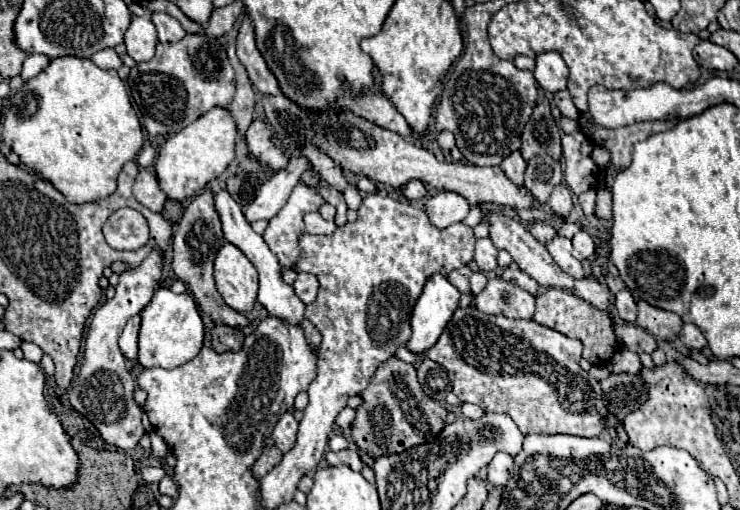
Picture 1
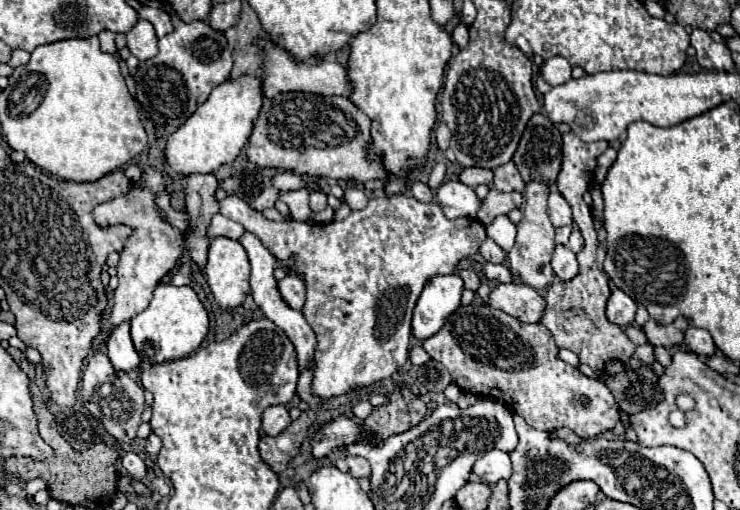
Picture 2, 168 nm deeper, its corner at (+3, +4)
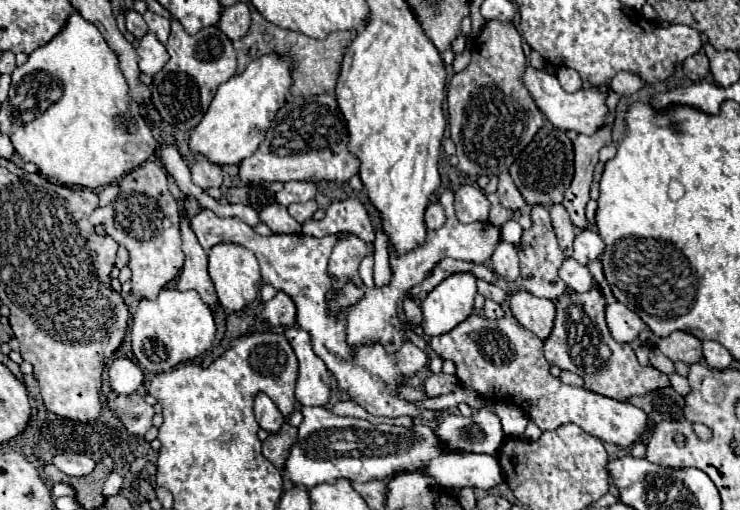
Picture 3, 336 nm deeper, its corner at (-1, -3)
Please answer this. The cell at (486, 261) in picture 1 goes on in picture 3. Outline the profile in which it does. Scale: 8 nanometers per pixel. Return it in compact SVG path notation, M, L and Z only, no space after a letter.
M500 242L500 244L498 244L498 248L494 250L490 262L492 262L494 272L496 272L500 278L508 280L508 282L512 282L512 280L516 280L516 278L520 276L520 272L518 272L518 254L516 254L516 248L514 248L512 244L508 244L508 242Z

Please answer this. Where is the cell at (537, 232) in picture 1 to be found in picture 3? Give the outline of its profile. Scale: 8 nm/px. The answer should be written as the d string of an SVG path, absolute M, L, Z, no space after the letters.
M542 204L532 206L530 210L530 220L532 226L528 230L524 230L522 234L522 242L518 244L518 256L520 256L520 276L522 276L522 284L524 288L538 296L538 298L550 298L556 300L560 294L564 294L568 290L568 286L558 278L558 266L562 264L562 260L566 258L564 252L560 250L558 242L556 242L556 234L550 222L550 214L548 208Z

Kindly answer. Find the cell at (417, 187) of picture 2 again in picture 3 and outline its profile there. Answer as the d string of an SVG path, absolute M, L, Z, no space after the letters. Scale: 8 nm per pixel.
M430 202L428 208L426 208L424 218L426 218L426 228L430 228L430 230L432 230L432 228L440 228L440 226L444 224L444 212L442 212L442 206Z

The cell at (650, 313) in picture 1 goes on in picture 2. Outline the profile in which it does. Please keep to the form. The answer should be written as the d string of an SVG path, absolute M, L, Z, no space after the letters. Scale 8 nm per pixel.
M678 317L674 323L670 325L658 325L654 319L650 319L646 325L644 325L644 333L648 337L648 341L658 347L674 347L674 345L680 345L684 341L684 333L688 329L688 321L684 317Z

